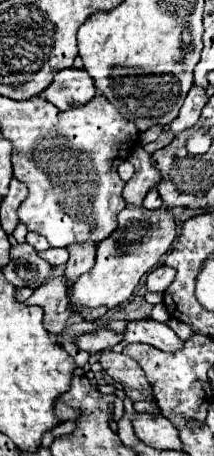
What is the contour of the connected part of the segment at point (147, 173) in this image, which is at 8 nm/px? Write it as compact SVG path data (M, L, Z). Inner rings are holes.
M140 145L132 149L128 161L136 167L136 173L124 187L124 199L126 199L126 203L142 205L146 193L150 189L154 189L162 177L158 173L158 169L152 165L152 155L146 153Z

